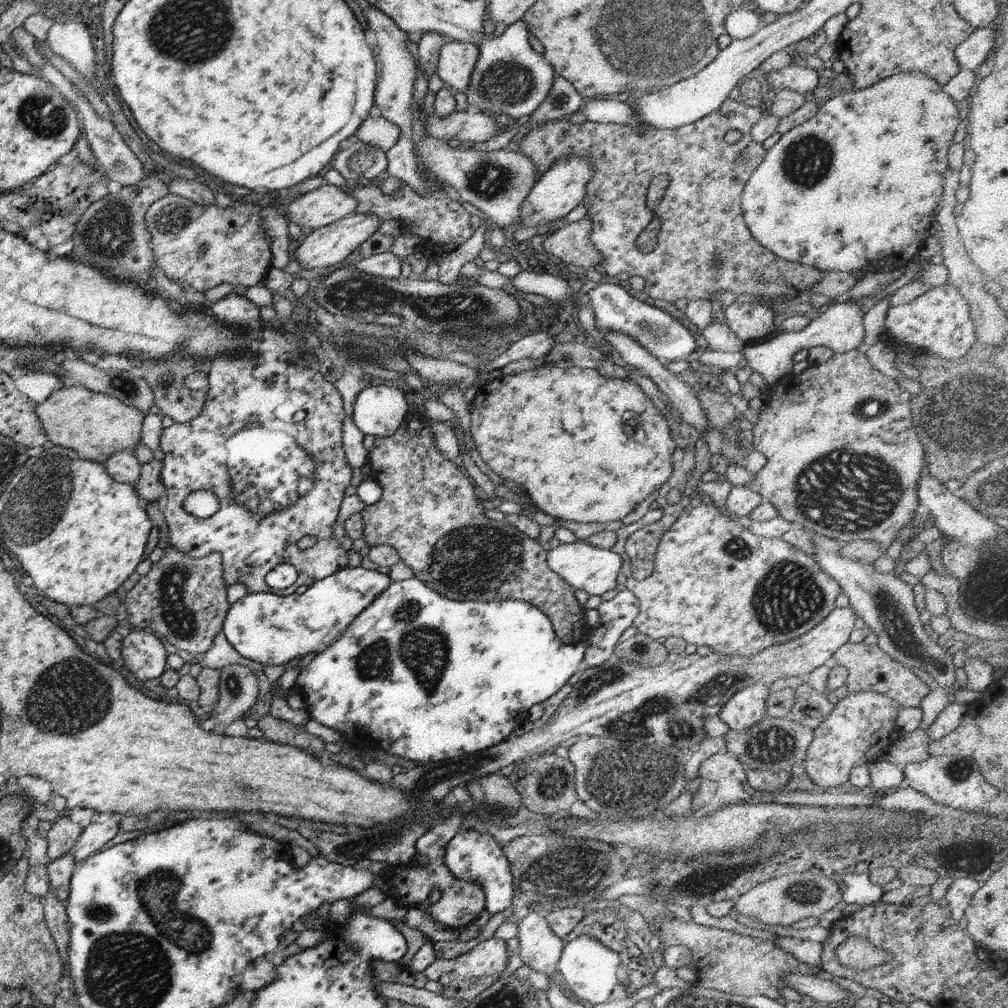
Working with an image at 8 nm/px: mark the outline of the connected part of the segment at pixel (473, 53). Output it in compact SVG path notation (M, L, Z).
M451 41L442 44L438 54L438 76L453 90L464 93L470 86L470 76L476 66L478 52L478 46L470 43Z

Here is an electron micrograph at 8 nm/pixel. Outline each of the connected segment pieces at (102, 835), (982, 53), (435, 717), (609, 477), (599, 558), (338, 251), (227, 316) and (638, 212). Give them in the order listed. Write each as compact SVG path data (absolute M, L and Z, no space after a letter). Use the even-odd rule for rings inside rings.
M114 820L90 823L88 827L83 829L82 834L78 837L71 850L76 864L91 857L94 852L102 850L118 834L119 830L120 828L118 828L118 824Z
M988 27L972 31L972 34L955 50L959 65L971 71L976 70L988 58L988 52L994 49L996 33Z
M415 577L401 582L391 581L390 586L384 588L382 594L378 594L378 598L372 600L372 604L368 608L364 608L364 612L360 612L360 616L354 618L352 624L346 628L348 630L342 634L342 638L328 644L322 652L318 652L314 656L311 662L308 662L308 666L304 670L299 670L293 686L294 693L300 694L306 704L305 710L316 722L330 728L338 728L338 724L340 724L340 732L344 732L352 738L356 738L356 724L358 724L358 738L366 746L372 748L372 738L374 738L374 746L386 750L388 754L408 758L420 765L437 763L454 754L484 751L505 740L516 730L516 726L528 725L530 708L548 700L567 684L570 677L584 666L583 659L586 652L585 643L582 641L578 644L562 644L562 641L556 637L551 620L528 602L513 599L471 602L451 600L431 590L424 582L420 582Z
M542 367L490 380L479 388L473 407L472 412L466 418L466 424L468 434L472 437L474 458L484 468L492 470L496 476L512 481L518 484L518 487L522 486L524 492L528 492L528 498L537 510L556 519L582 523L624 521L640 502L644 502L652 492L656 492L674 472L672 458L674 458L677 443L673 439L674 433L668 420L660 414L660 410L652 404L650 397L630 377L605 377L597 370L590 368Z
M575 541L572 544L554 542L552 550L547 552L547 564L557 576L575 590L584 590L590 597L601 597L617 585L618 574L623 566L622 558L611 550L591 546L586 542Z
M355 212L345 218L328 224L323 228L315 229L305 240L299 242L291 252L291 258L298 261L304 270L314 270L314 268L334 268L352 258L356 248L360 247L365 240L372 236L380 228L382 222L374 214L366 212Z
M234 291L214 302L210 306L210 313L216 314L218 320L226 320L232 324L248 324L248 328L254 328L254 332L260 332L264 328L256 304L250 302L246 296L238 296Z
M727 98L714 112L673 129L657 129L641 121L641 116L636 112L633 115L642 132L636 132L628 124L599 124L586 121L576 125L566 120L548 120L532 128L522 138L520 148L521 152L540 168L539 176L560 156L576 154L592 162L594 176L586 184L586 194L581 204L588 211L586 217L592 220L590 240L596 251L604 256L600 269L611 278L624 281L634 276L642 277L646 282L644 293L652 299L668 303L682 298L689 301L706 299L714 303L716 295L720 297L722 292L732 292L738 296L750 294L766 307L776 300L802 300L809 303L813 296L810 290L824 278L822 271L784 260L769 252L768 248L761 246L752 237L742 216L741 197L744 186L767 153L762 143L754 141L750 130L766 114L768 113L763 111L762 107L749 106ZM730 130L739 130L743 134L738 143L729 144L724 139ZM659 174L668 174L670 185L666 188L666 194L660 200L658 208L652 210L646 204L646 193L652 180ZM654 220L658 220L660 224L656 246L652 252L644 254L636 248L636 240Z

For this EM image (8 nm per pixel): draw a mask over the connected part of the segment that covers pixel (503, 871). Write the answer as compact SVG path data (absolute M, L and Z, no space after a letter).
M474 829L458 830L457 834L446 846L446 866L456 878L478 882L486 896L487 909L493 914L504 912L513 904L514 888L512 888L512 874L509 862L500 844L488 833L480 834Z

